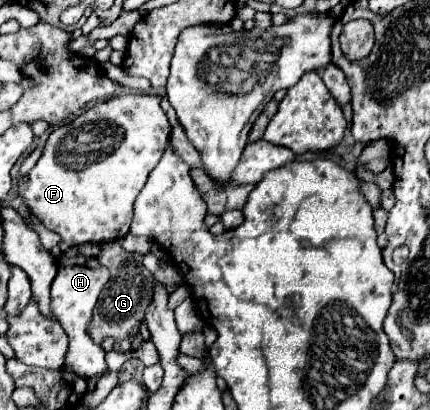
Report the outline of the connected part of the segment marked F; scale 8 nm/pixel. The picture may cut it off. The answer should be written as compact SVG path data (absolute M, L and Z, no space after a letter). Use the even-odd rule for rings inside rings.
M121 94L121 96L113 96L111 100L105 100L105 102L97 102L93 108L85 110L81 116L77 116L73 122L65 124L65 126L59 126L55 128L51 134L49 134L49 140L43 148L43 154L39 158L39 162L35 164L35 168L29 172L27 180L19 178L19 194L23 196L25 204L29 206L29 210L43 222L45 228L49 228L51 232L57 232L61 236L61 240L67 244L67 246L77 246L77 244L85 244L85 242L109 242L109 240L121 240L123 236L127 236L129 232L129 224L131 224L131 218L133 218L133 202L135 198L139 196L141 188L145 186L147 182L147 176L149 172L155 168L155 164L161 160L167 144L169 144L169 134L171 134L171 126L167 122L167 116L161 108L161 96L153 96L153 94ZM95 142L101 142L105 144L101 150L93 150L93 152L87 152L87 154L77 154L75 148L79 144L95 144Z

